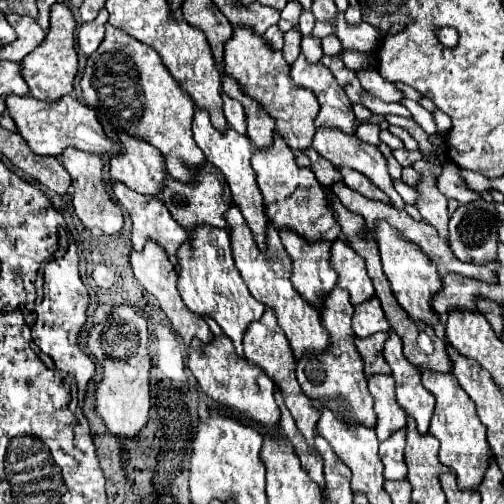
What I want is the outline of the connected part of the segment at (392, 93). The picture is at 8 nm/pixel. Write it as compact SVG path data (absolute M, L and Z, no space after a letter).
M376 69L362 70L357 75L360 82L362 82L362 88L366 92L370 92L372 96L380 98L382 102L398 102L398 100L402 100L402 92L398 92L392 82L380 78L380 74Z

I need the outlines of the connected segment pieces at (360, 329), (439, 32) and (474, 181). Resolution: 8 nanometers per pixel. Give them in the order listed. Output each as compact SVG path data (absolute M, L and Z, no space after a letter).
M376 296L354 308L352 328L354 328L354 334L358 338L366 338L366 336L372 336L376 332L390 330L390 324L388 324L388 320L380 308L380 300Z
M440 26L440 28L436 28L436 30L434 30L434 34L436 34L436 38L438 38L444 46L448 46L448 48L456 46L458 32L456 32L454 28L450 28L450 26Z
M462 170L462 178L476 192L484 192L484 190L492 188L492 180L488 180L488 178L480 176L478 172L472 172L472 170Z

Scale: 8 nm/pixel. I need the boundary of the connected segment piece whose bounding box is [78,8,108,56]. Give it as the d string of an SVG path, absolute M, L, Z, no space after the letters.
M102 8L92 22L84 22L78 26L78 46L86 56L90 56L104 40L106 22L108 22L108 10Z

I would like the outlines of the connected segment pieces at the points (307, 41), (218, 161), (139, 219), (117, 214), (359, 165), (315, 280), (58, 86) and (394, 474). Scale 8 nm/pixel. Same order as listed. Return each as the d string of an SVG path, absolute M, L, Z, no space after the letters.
M304 36L302 38L302 54L306 56L308 62L320 62L320 58L324 56L322 48L320 48L320 40L314 36Z
M200 108L194 110L192 132L194 132L194 140L196 140L196 144L200 146L200 150L204 152L206 160L224 174L224 178L226 178L226 182L228 182L228 186L230 186L230 190L232 190L232 200L234 200L234 204L240 208L240 212L242 212L248 228L250 228L252 234L254 234L254 240L256 240L258 248L264 252L264 248L266 248L266 228L268 228L268 220L266 220L266 216L264 216L262 196L260 196L260 190L258 190L258 186L256 186L256 174L254 174L254 170L252 170L252 164L250 164L252 142L250 142L246 136L234 132L232 128L228 128L226 134L220 134L220 132L212 126L208 112L206 112L206 110L200 110Z
M120 182L114 184L114 194L116 194L118 204L120 204L122 208L126 208L126 212L128 212L130 218L132 218L132 224L134 224L134 228L132 228L132 248L134 248L134 250L142 250L148 240L154 240L156 244L160 244L160 246L166 250L166 254L168 254L172 266L176 268L176 272L180 272L180 270L178 270L180 264L178 264L178 260L176 260L176 252L178 252L178 248L180 248L184 242L188 242L188 232L186 232L184 228L180 228L180 226L172 220L172 216L170 216L168 208L164 206L164 202L158 200L158 198L152 198L152 196L138 194L138 192L130 190L126 184L120 184Z
M66 148L62 152L62 164L72 176L72 186L74 186L74 212L80 218L80 222L90 230L90 228L100 228L104 234L120 234L122 230L122 210L116 208L116 204L110 200L104 182L102 182L102 160L96 154L82 152L76 148Z
M318 128L316 130L316 136L314 136L314 142L312 142L312 148L324 156L326 160L330 160L336 168L352 168L352 170L358 170L360 174L364 174L372 184L376 184L382 192L386 192L386 196L390 198L390 204L394 208L400 208L404 210L404 200L402 196L394 190L394 184L392 184L392 178L388 176L388 166L386 166L386 158L380 154L380 150L372 144L366 144L362 140L358 140L356 136L346 136L342 134L340 130L336 128Z
M280 232L280 240L292 258L292 276L290 282L298 294L316 310L322 308L326 294L336 284L336 272L330 268L330 246L328 242L308 244L304 238L294 232Z
M64 2L52 6L52 26L44 42L22 60L22 76L30 84L30 94L38 100L56 102L72 92L72 82L78 72L78 54L74 48L74 28L76 20Z
M406 428L396 430L388 440L380 442L380 460L384 464L386 480L404 480L406 478L404 444L406 444Z

